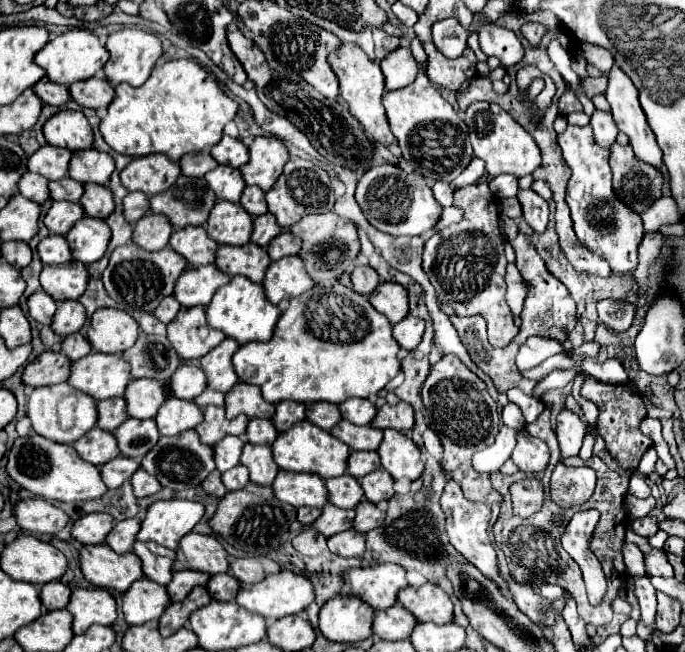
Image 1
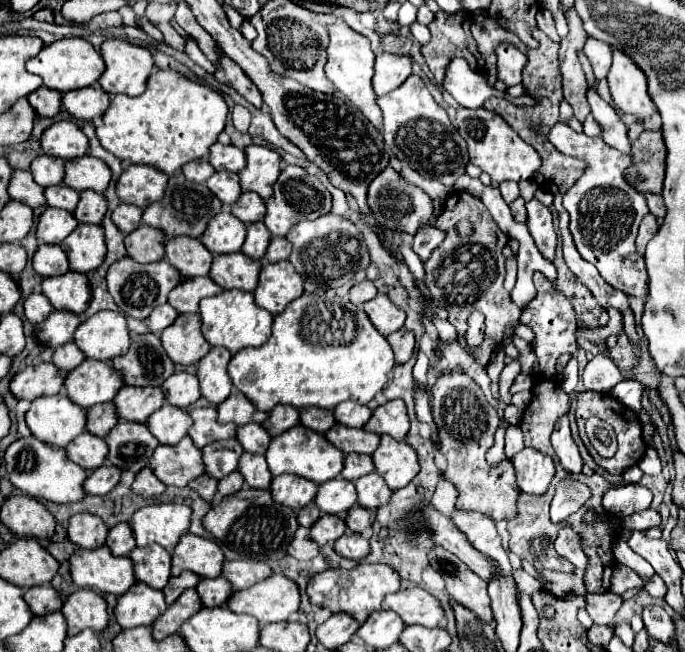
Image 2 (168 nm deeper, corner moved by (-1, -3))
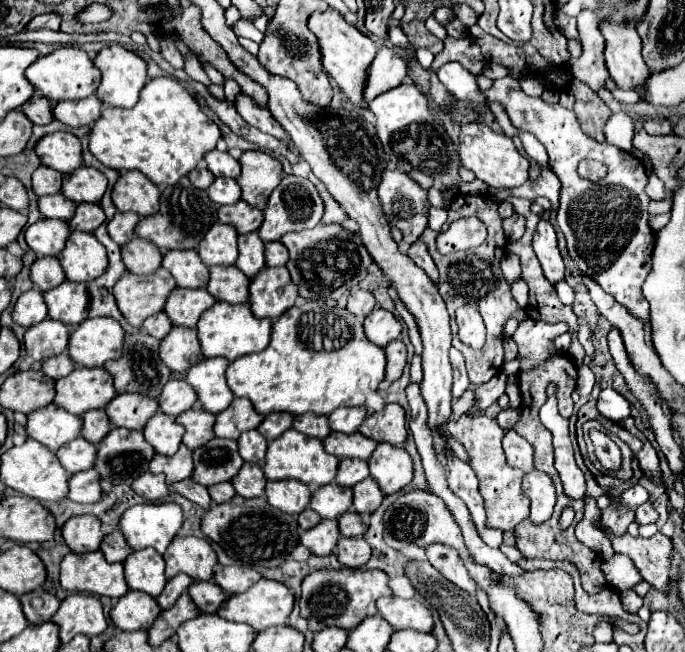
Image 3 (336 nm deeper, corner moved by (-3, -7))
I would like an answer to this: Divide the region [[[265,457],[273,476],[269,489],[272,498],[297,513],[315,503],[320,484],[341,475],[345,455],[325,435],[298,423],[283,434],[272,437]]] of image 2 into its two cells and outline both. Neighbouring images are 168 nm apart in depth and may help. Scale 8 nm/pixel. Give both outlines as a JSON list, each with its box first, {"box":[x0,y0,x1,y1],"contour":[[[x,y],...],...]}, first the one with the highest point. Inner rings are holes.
[{"box":[265,423,345,485],"contour":[[[298,423],[283,434],[272,437],[265,457],[273,477],[280,474],[295,474],[320,485],[341,475],[345,455],[342,450],[331,444],[325,435]]]},{"box":[270,474,319,513],"contour":[[[295,474],[274,476],[270,483],[270,493],[278,504],[287,506],[295,513],[315,503],[319,485]]]}]

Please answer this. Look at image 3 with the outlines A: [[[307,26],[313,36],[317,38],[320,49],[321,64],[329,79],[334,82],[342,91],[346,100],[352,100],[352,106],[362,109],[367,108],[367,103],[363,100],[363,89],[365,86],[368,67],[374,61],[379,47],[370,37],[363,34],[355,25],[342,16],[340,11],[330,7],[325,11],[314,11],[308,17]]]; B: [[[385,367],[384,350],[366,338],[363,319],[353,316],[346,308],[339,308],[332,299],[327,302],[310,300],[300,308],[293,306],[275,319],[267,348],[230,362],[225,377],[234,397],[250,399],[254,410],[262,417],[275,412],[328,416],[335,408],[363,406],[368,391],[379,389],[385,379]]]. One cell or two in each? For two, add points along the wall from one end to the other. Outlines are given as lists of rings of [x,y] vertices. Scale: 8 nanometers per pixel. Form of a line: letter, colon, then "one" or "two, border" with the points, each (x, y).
A: one
B: one

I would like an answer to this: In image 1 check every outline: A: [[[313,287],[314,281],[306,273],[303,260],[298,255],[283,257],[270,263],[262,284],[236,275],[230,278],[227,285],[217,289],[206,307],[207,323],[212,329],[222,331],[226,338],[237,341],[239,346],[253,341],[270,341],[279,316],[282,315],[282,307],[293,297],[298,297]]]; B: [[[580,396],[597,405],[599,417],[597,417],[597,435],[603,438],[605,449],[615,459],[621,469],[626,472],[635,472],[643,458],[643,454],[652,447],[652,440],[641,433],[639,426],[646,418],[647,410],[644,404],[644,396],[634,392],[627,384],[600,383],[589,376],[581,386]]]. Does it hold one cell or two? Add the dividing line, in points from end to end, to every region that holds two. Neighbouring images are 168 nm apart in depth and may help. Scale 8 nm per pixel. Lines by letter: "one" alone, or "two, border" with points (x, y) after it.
A: two, border (262, 284), (264, 296), (272, 304), (281, 307)
B: one

